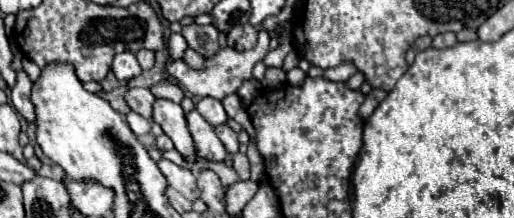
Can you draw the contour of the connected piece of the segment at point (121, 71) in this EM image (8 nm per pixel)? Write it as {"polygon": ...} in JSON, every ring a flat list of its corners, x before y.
{"polygon":[[122,51,114,57,114,63,112,63,112,71,116,75,118,81,128,81,128,79,134,79,142,73,140,65,138,65,138,59,132,51]]}

